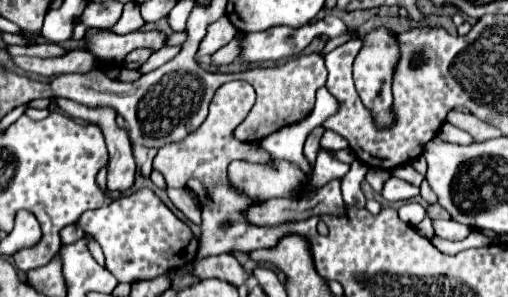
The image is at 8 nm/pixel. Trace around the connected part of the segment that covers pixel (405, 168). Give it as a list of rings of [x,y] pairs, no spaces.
[[[410,163],[396,167],[392,173],[394,173],[396,177],[400,177],[400,179],[404,179],[404,181],[412,183],[412,185],[416,185],[416,187],[420,187],[420,183],[424,181],[424,175],[420,175],[420,173],[410,165]]]

